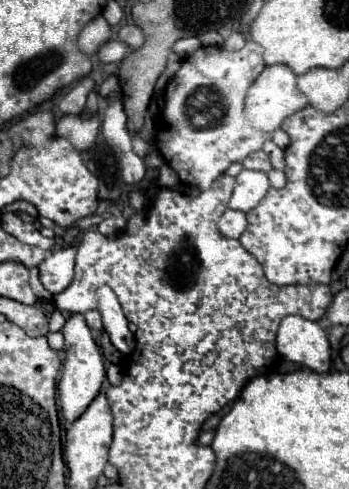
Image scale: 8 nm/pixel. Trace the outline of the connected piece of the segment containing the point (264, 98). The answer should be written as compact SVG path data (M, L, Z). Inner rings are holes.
M277 63L277 65L265 67L263 73L255 79L255 83L249 87L245 97L245 115L257 129L275 131L283 123L283 119L297 113L305 105L307 105L307 99L297 87L295 73L287 65Z

